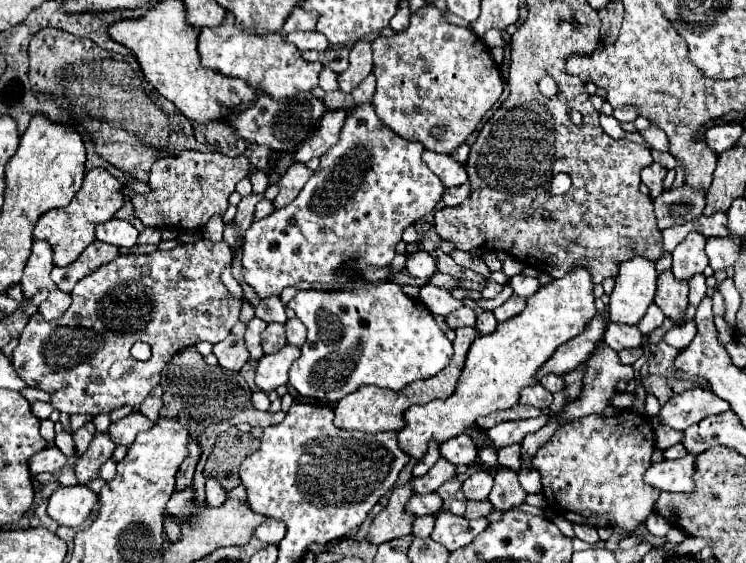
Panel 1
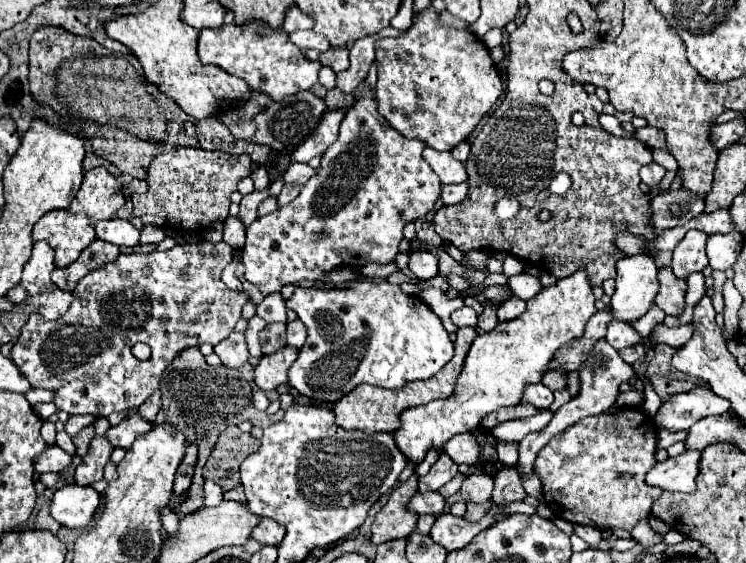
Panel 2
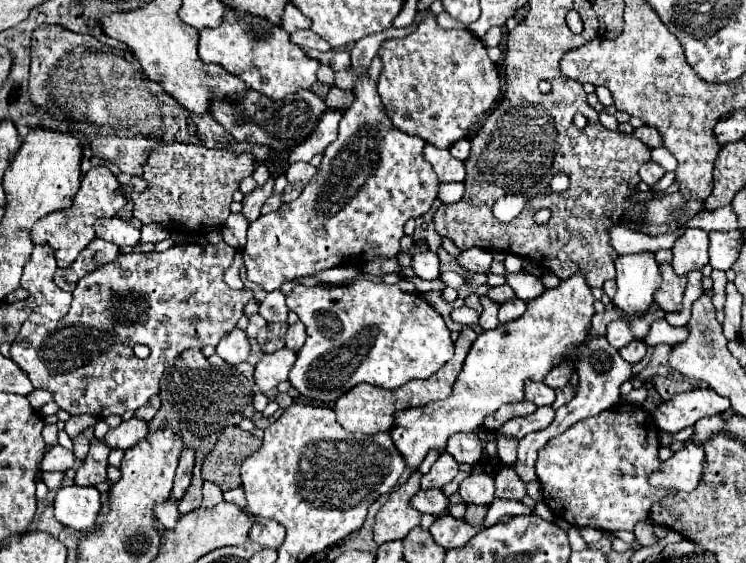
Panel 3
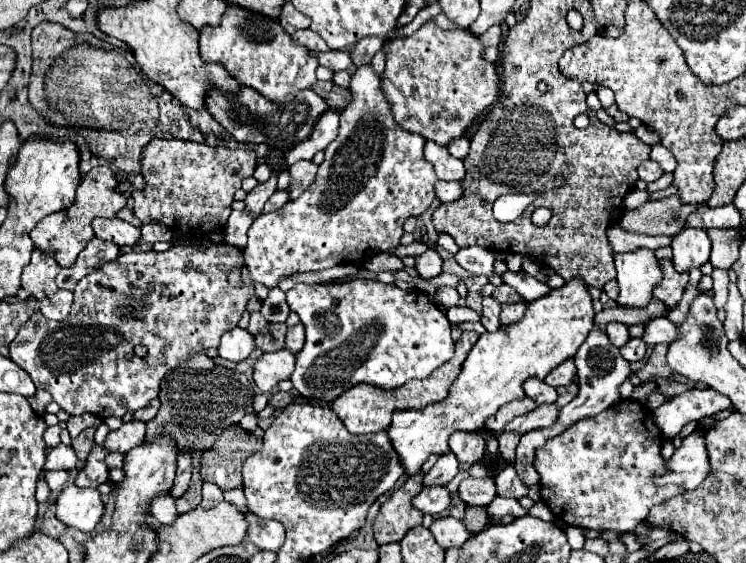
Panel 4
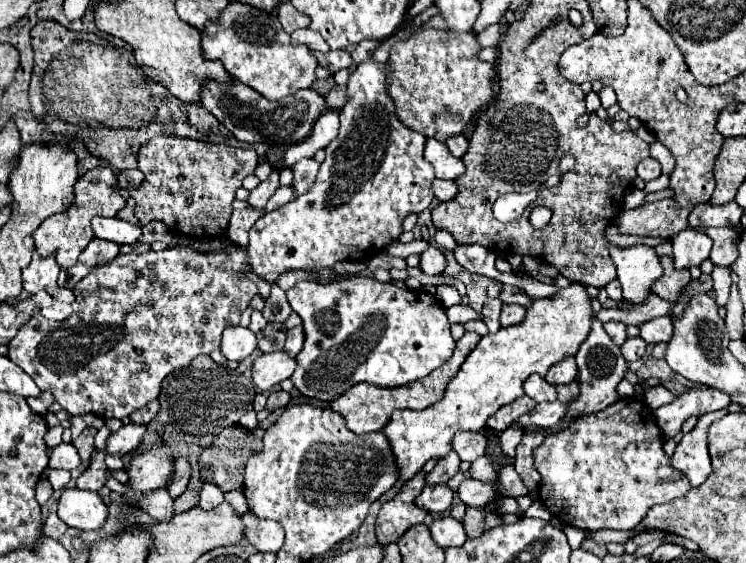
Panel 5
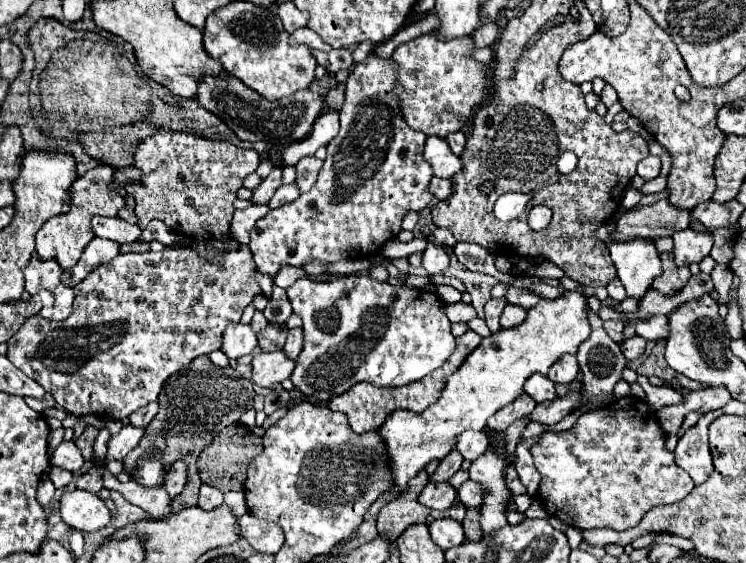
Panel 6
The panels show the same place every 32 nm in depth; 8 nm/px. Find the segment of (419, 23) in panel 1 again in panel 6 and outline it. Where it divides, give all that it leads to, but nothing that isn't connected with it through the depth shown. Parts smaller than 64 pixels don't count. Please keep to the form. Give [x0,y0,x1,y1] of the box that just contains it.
[392,34,490,136]

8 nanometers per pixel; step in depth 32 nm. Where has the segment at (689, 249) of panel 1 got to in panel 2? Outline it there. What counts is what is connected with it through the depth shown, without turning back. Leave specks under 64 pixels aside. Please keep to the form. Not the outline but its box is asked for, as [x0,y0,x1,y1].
[672,230,708,278]

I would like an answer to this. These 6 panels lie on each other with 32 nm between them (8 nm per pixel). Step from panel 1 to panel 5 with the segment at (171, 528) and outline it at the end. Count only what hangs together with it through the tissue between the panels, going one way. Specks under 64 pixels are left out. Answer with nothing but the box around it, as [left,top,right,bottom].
[106,474,175,522]

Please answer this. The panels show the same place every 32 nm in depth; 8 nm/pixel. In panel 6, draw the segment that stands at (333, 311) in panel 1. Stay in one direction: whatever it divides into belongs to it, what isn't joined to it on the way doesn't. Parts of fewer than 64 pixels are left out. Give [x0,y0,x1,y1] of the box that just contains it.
[286,274,456,402]

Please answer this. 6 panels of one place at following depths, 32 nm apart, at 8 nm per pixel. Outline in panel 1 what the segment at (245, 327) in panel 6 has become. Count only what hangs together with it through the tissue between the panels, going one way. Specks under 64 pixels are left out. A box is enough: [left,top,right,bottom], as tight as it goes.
[214,334,250,372]

